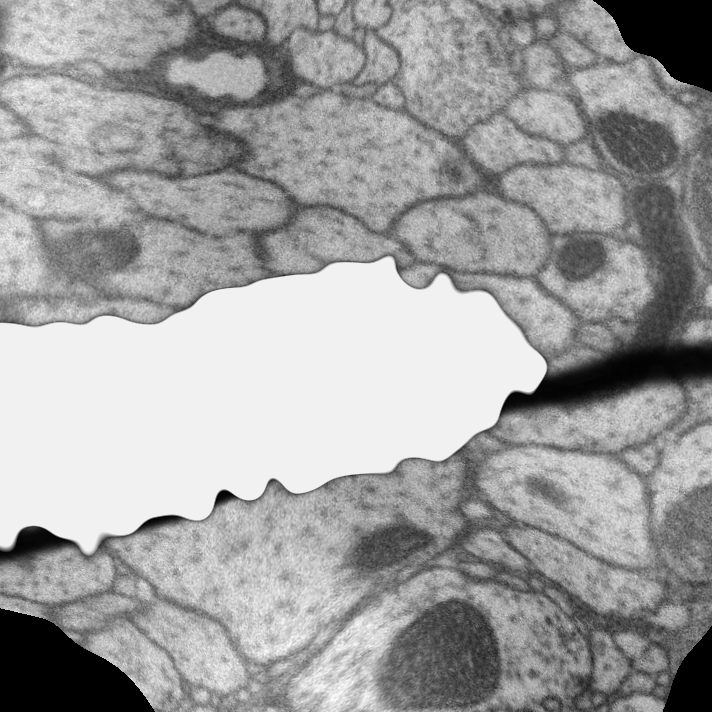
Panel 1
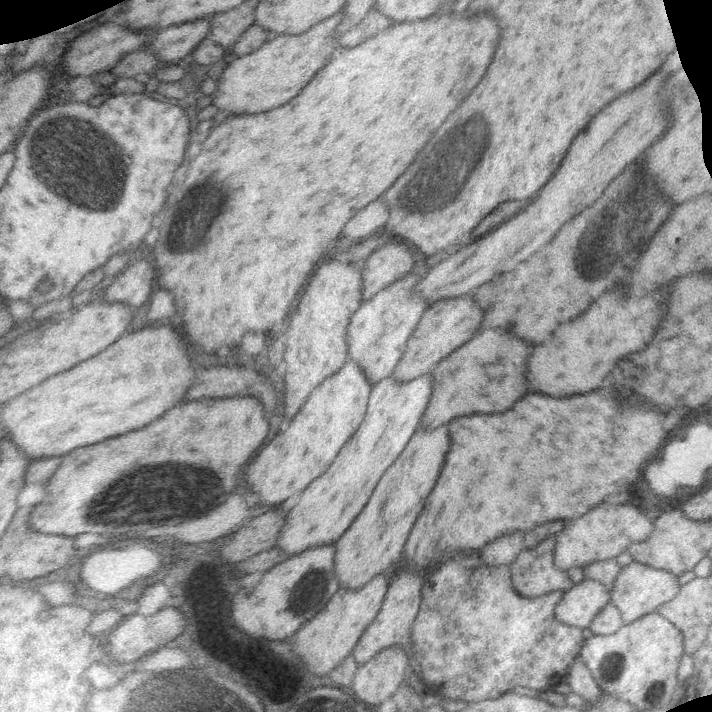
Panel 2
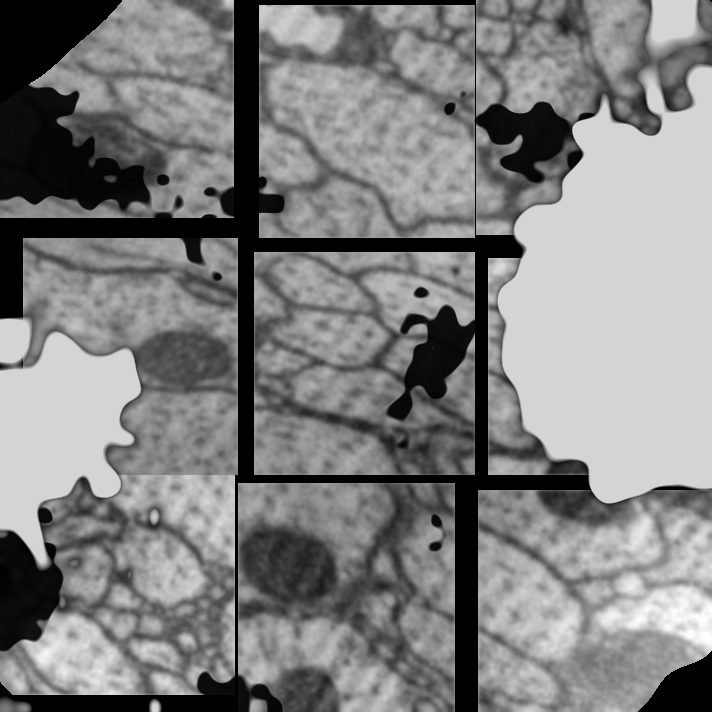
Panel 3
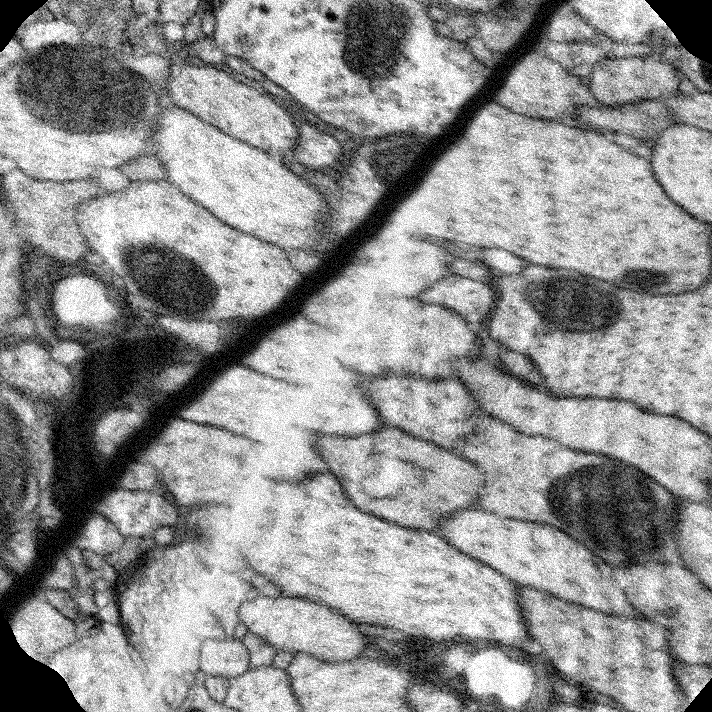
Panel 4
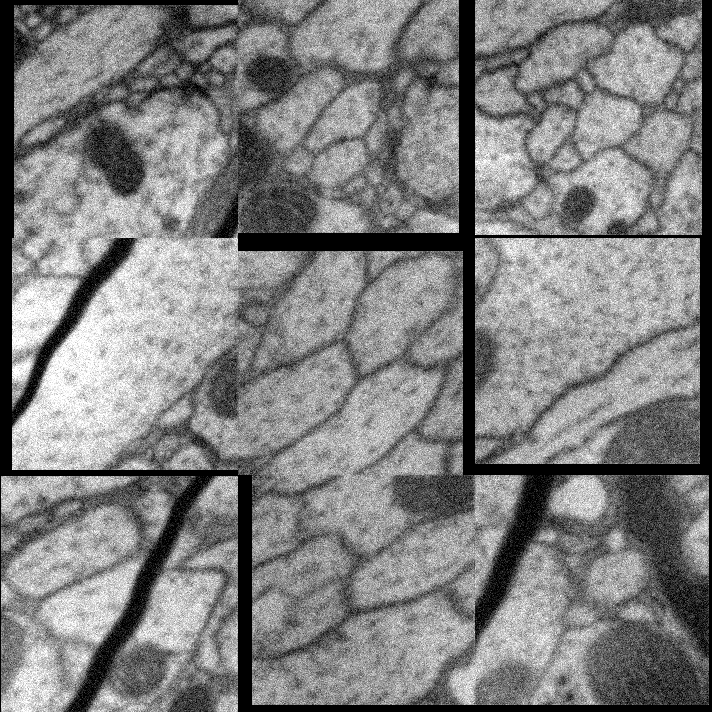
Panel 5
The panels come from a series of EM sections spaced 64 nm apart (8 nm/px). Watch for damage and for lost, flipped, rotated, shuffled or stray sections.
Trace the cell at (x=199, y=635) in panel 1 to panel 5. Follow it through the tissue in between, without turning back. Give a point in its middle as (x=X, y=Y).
(x=46, y=306)

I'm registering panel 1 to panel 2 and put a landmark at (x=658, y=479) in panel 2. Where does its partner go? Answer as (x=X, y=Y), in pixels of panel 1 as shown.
(x=253, y=80)

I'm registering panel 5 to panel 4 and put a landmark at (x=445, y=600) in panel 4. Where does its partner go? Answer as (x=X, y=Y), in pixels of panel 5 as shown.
(x=390, y=667)

